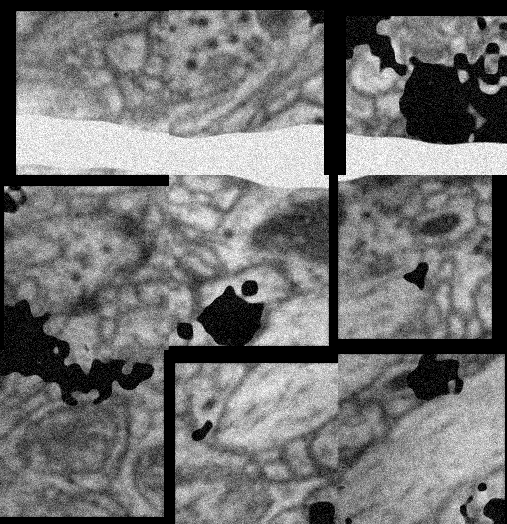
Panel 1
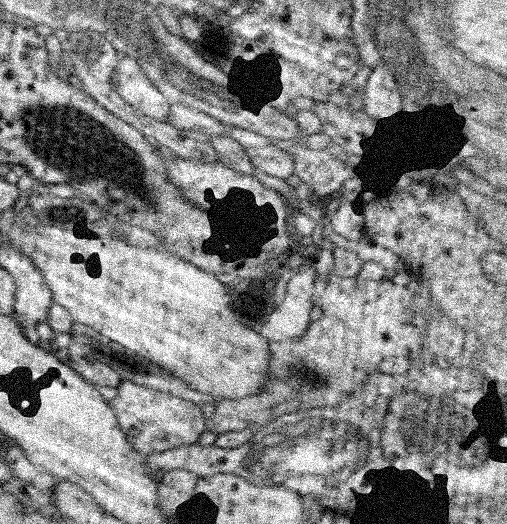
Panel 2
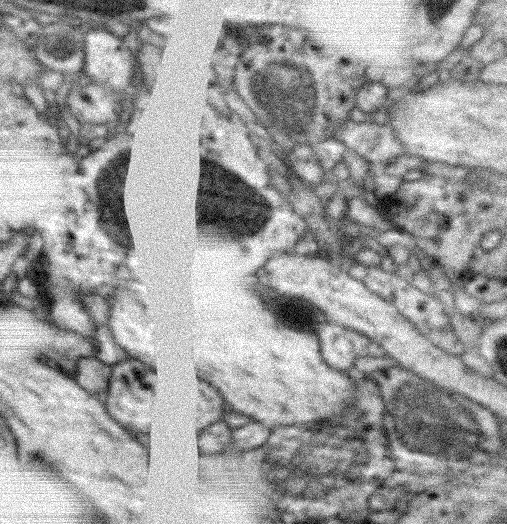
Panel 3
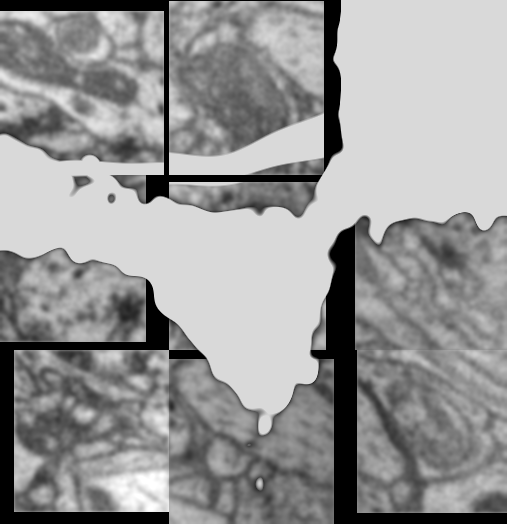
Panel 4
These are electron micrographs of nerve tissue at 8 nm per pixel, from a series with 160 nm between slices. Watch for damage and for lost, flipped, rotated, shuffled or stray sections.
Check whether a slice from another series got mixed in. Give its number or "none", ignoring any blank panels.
none

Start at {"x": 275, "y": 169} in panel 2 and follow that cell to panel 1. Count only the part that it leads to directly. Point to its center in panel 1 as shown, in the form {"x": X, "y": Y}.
{"x": 207, "y": 179}

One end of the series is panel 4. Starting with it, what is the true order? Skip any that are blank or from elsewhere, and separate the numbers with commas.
4, 3, 1, 2

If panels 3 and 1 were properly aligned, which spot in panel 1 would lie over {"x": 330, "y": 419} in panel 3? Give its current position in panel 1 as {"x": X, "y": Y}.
{"x": 200, "y": 464}

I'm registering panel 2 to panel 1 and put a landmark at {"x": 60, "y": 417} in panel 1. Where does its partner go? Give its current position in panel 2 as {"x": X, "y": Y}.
{"x": 441, "y": 408}

